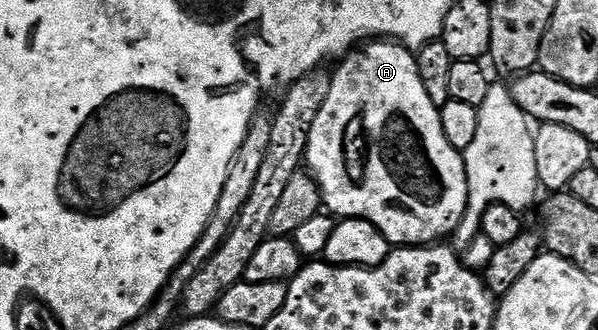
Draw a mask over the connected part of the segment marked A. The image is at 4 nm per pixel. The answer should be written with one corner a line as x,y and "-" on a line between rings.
374,39
347,53
345,57
341,58
339,65
342,66
338,70
333,70
328,99
324,99
324,107
320,107
320,111
312,123
312,131
308,135
308,147
306,148
305,164
312,176
318,180
323,206
338,219
366,218
389,239
391,246
394,247
425,247
449,238
456,231
460,219
464,219
464,211
468,203
466,162
460,150
452,147
452,143
448,143
448,138
444,136
444,127
440,127
440,107
436,103
432,103
424,83
420,80
417,56
405,45
393,39

